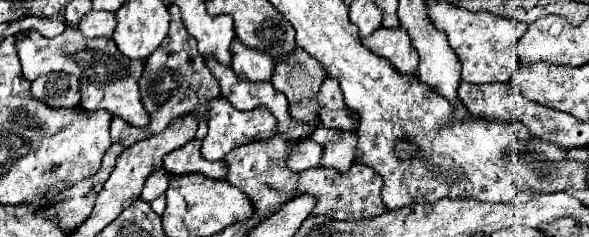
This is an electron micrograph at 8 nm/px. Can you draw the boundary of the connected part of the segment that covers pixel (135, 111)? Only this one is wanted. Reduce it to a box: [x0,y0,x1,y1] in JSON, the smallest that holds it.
[18,28,148,126]

